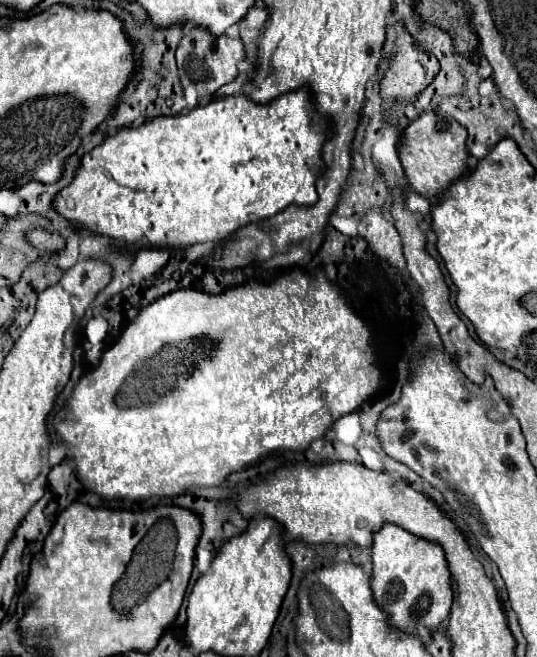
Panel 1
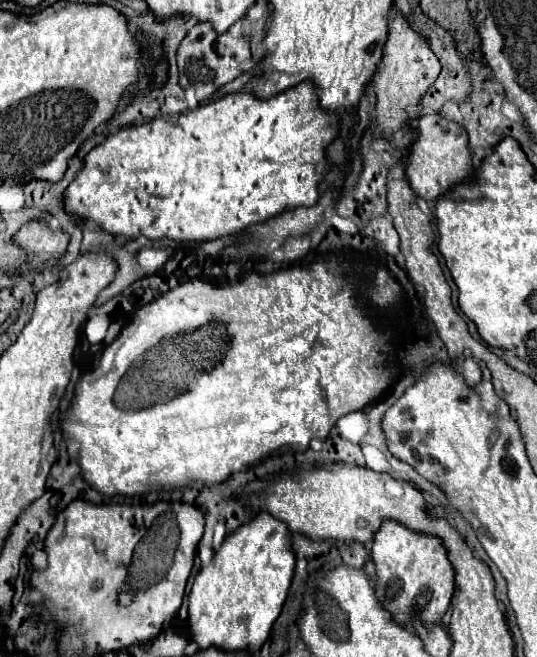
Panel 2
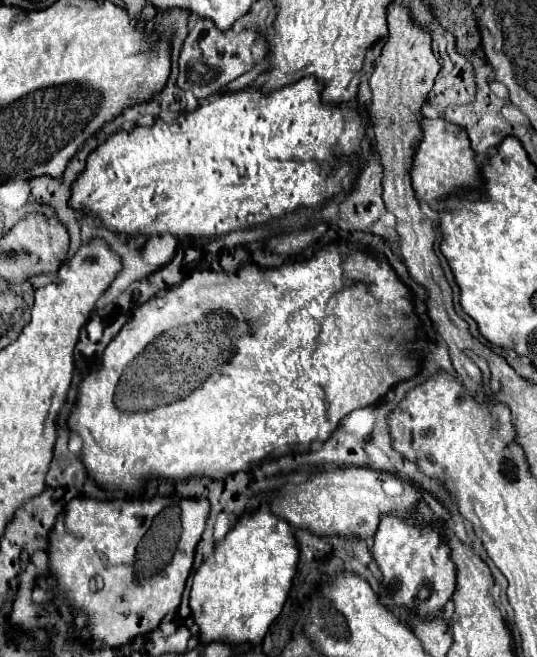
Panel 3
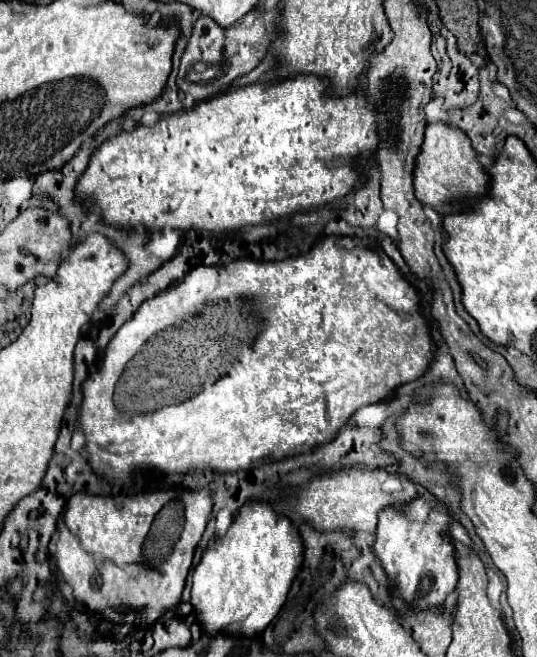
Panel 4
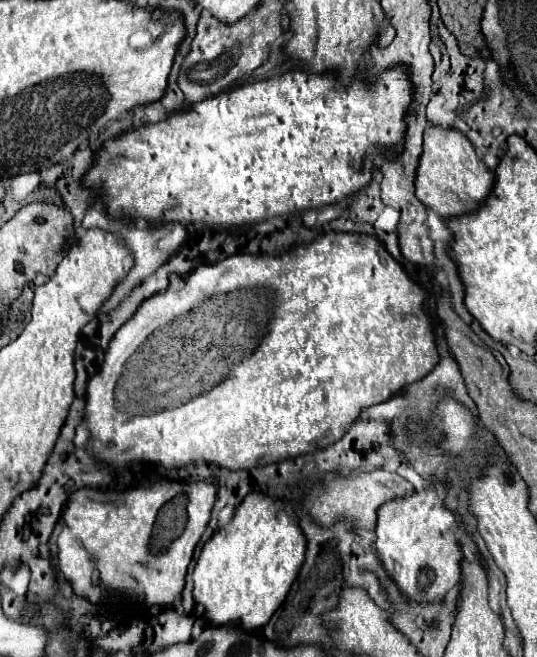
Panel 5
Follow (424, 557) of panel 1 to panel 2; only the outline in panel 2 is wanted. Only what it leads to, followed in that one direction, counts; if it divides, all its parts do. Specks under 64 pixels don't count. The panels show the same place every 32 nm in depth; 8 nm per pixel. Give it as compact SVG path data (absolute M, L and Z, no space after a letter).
M386 520L374 534L370 556L376 566L376 598L384 610L390 610L396 624L414 626L412 620L420 620L430 626L442 622L454 592L454 570L438 538L416 534L394 520Z

